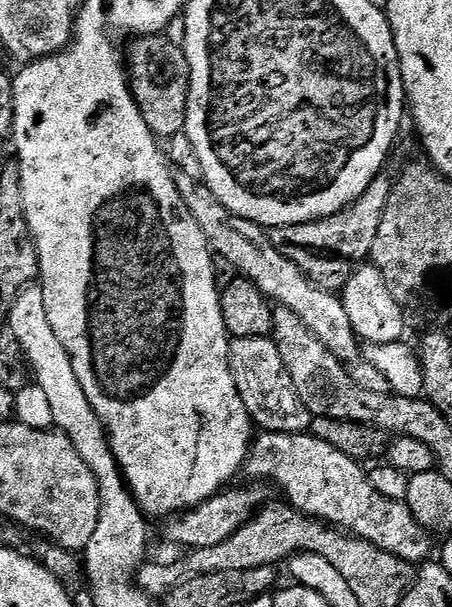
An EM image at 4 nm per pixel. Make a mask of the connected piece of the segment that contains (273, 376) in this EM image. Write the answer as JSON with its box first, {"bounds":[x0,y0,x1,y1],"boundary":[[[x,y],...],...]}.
{"bounds":[230,339,313,433],"boundary":[[[232,339],[230,343],[232,376],[242,401],[248,405],[248,414],[255,426],[264,431],[304,433],[311,428],[313,416],[299,400],[298,390],[292,384],[286,365],[276,344],[263,339]]]}

